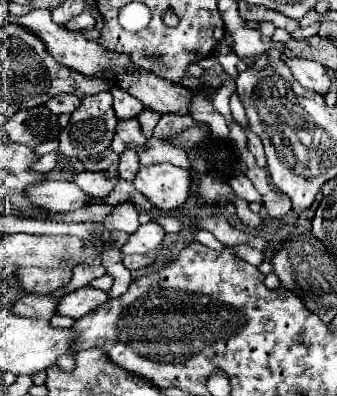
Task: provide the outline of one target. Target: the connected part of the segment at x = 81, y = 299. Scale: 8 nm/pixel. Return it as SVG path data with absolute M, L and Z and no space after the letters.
M81 287L65 297L61 297L59 305L57 305L57 315L65 315L71 319L81 319L83 315L87 315L89 311L97 309L101 303L105 303L109 297L105 291L101 289L93 289L93 287Z

